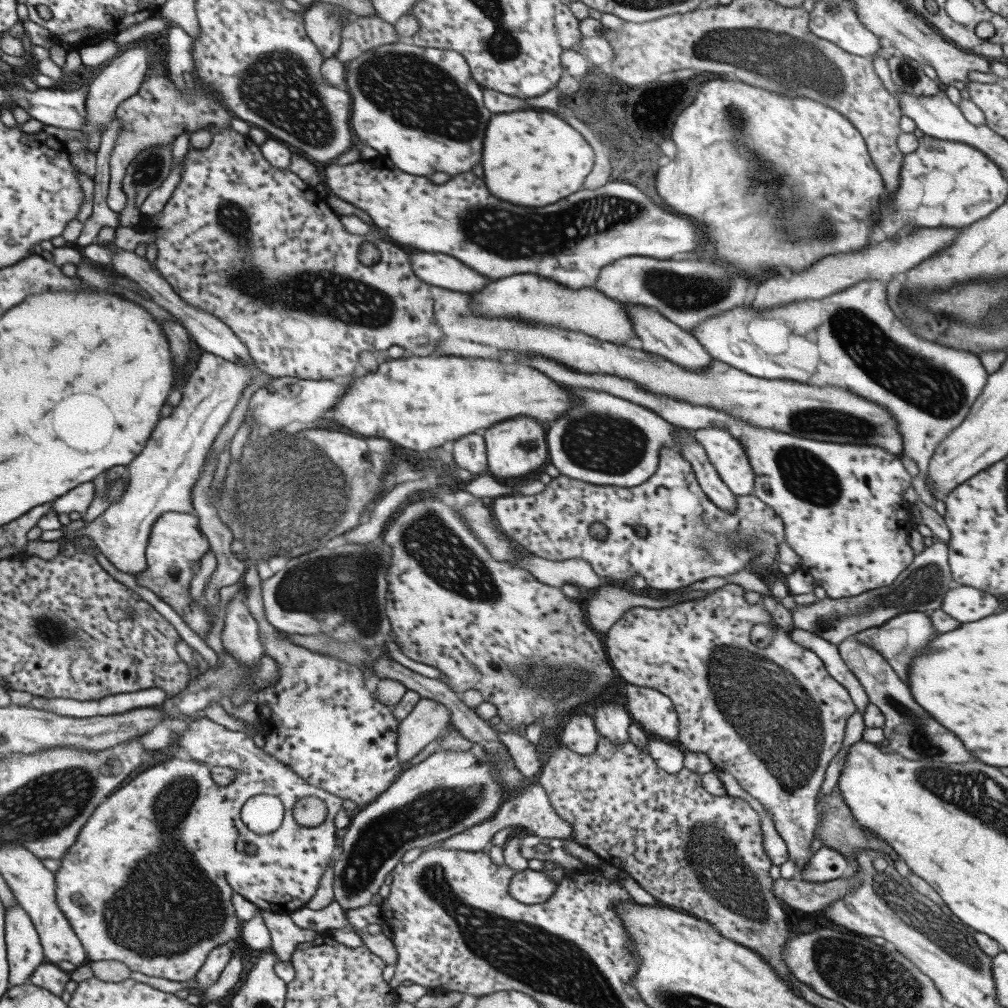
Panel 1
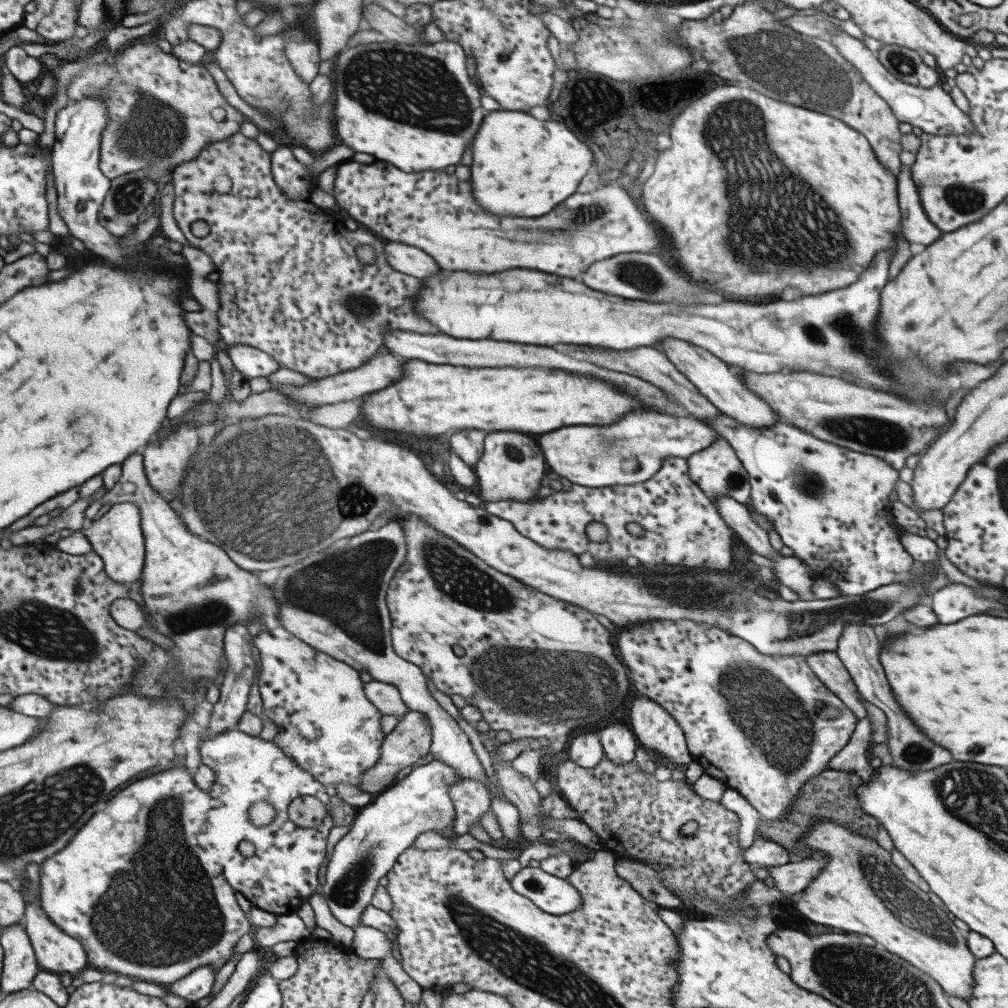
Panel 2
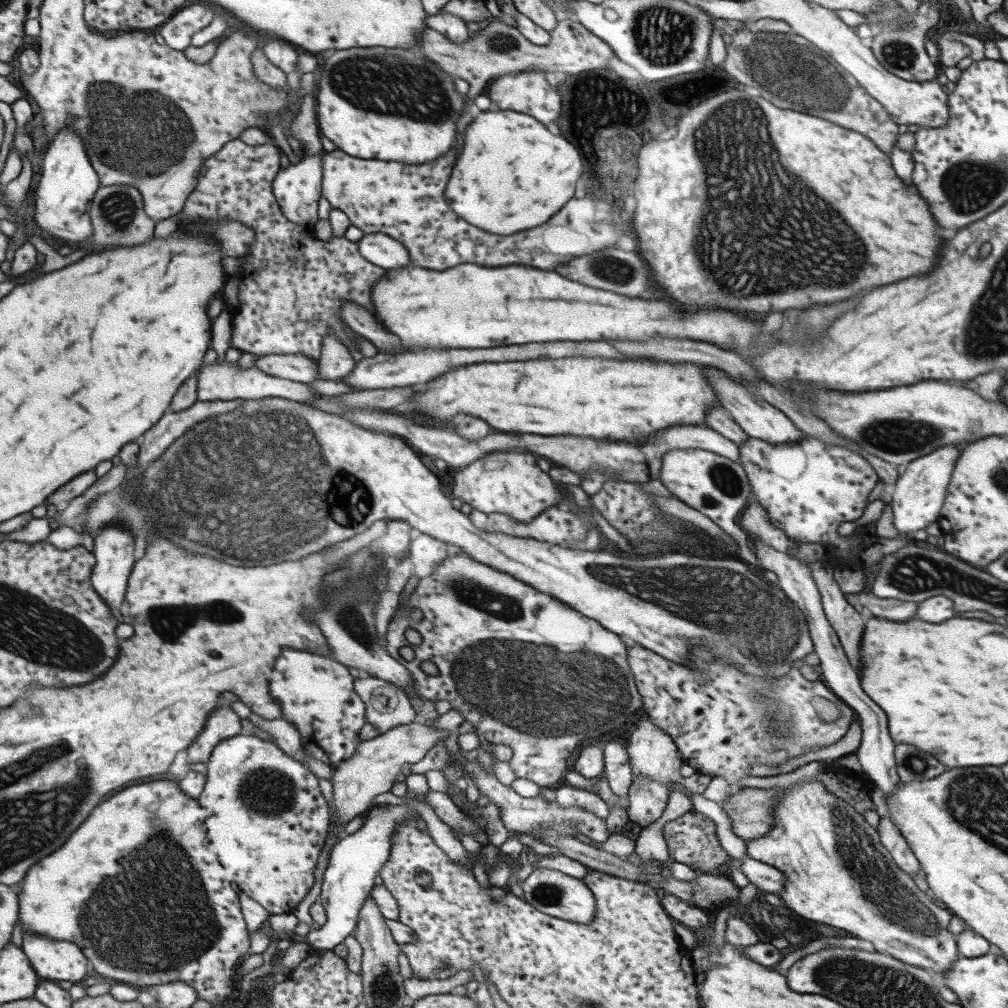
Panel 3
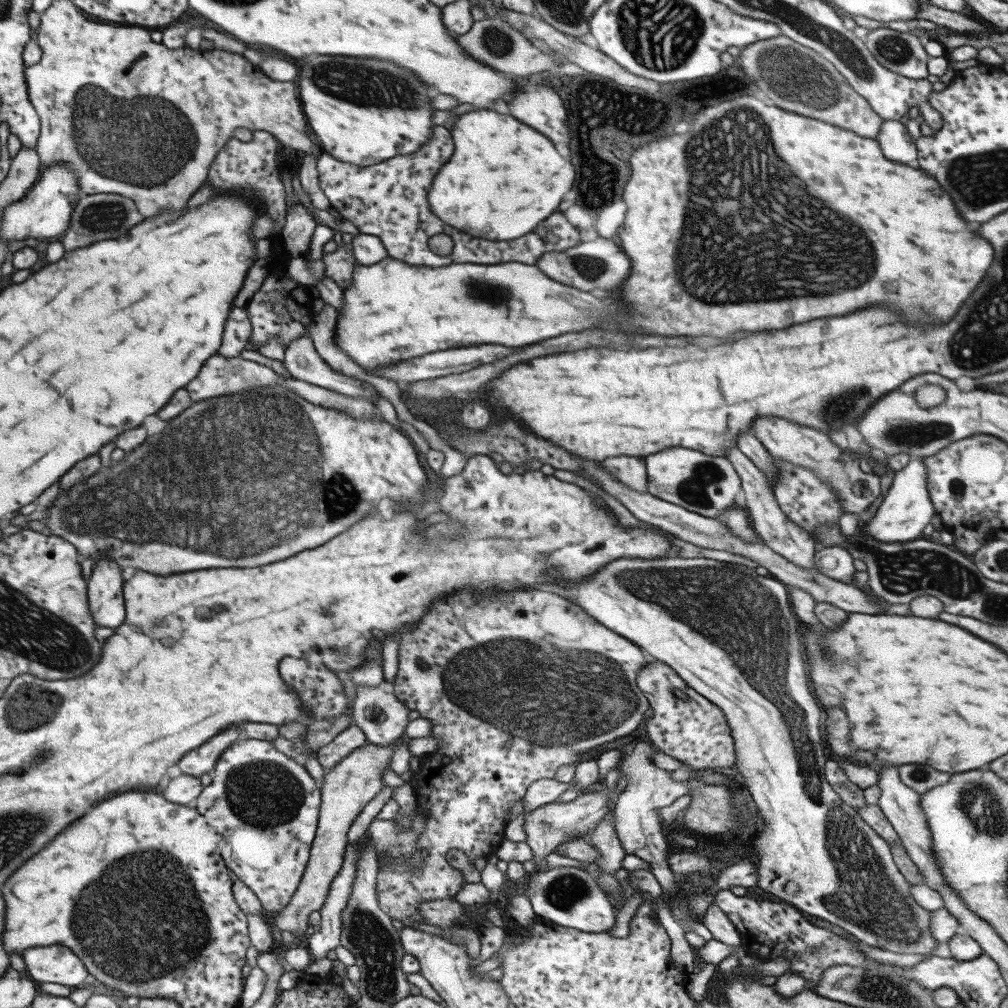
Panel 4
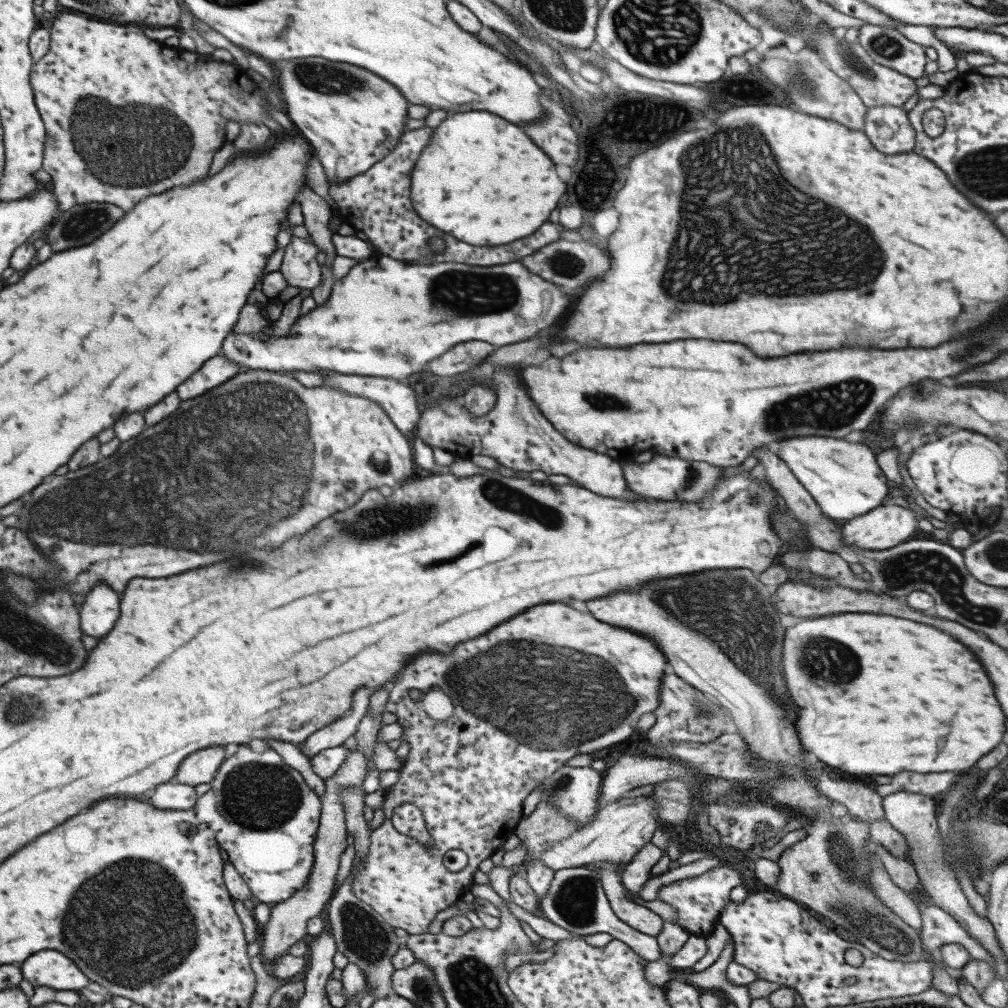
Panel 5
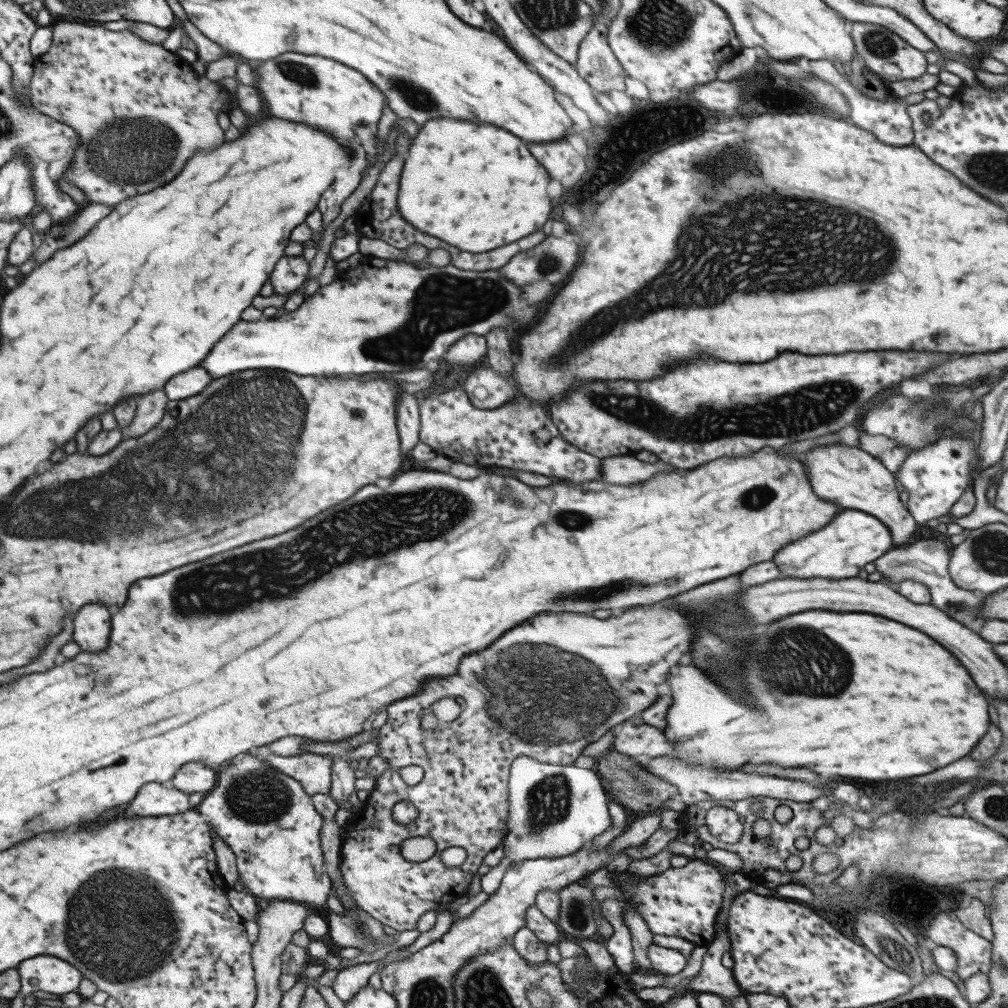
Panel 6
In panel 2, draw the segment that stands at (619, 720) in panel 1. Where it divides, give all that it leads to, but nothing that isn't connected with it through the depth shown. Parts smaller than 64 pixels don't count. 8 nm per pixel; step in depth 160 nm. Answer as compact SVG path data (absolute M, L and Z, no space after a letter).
M620 723L605 724L597 730L597 735L604 756L616 765L627 764L634 760L637 742L627 726Z

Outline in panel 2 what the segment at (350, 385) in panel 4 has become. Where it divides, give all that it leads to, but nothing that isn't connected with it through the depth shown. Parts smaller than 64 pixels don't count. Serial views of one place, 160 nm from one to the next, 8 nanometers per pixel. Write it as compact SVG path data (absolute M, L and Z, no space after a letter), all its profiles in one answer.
M222 344L222 346L235 371L245 375L248 380L259 377L266 378L281 368L268 354L251 348L251 346L243 344L233 344L233 346Z

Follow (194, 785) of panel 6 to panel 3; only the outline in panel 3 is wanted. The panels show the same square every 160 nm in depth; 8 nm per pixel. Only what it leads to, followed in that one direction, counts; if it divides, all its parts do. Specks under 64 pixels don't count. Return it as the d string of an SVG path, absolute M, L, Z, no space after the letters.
M218 706L208 712L201 732L186 748L187 764L203 762L209 758L211 750L220 741L242 732L239 716L229 706Z

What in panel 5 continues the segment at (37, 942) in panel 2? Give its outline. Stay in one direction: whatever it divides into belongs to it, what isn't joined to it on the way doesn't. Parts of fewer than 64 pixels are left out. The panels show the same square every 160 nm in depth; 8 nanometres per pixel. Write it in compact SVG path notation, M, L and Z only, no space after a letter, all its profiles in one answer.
M39 951L21 964L23 979L33 987L48 986L78 992L89 984L89 977L63 952Z

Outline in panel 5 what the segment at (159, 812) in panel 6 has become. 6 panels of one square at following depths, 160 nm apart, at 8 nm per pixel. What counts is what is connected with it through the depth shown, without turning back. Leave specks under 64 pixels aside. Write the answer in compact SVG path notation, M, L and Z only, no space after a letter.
M171 780L157 785L147 802L157 810L189 810L197 798L193 787Z

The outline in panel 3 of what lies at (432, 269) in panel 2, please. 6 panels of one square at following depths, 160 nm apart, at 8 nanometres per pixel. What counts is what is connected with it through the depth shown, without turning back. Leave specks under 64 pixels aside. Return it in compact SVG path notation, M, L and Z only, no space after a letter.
M381 233L363 234L357 244L360 255L379 268L412 266L410 254L406 248L390 236Z

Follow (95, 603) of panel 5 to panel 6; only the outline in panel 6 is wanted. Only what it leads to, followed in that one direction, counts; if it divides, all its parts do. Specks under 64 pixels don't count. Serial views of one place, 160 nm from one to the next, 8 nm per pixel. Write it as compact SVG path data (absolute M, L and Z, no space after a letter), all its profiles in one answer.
M89 604L74 616L73 641L81 644L82 651L99 652L107 648L109 612L101 604Z

